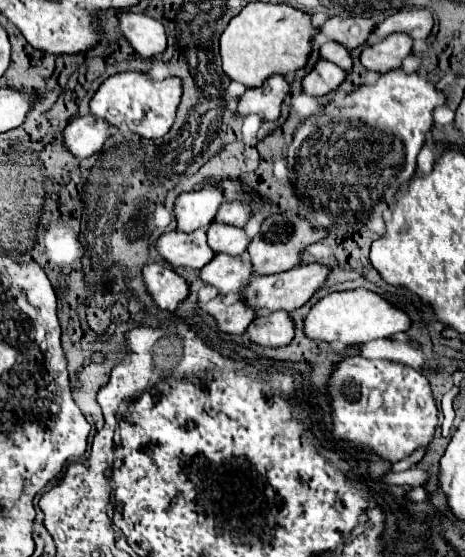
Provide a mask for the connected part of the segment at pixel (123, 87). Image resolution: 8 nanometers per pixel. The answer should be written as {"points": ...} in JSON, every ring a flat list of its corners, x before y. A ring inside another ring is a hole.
{"points":[[123,72,109,76,99,86,99,90,89,102,89,112,115,128,127,126,131,132,143,138,161,138,169,132,175,120,179,98,181,98,181,80,175,76,165,78,161,82,151,82,143,72]]}

